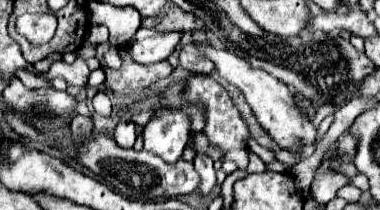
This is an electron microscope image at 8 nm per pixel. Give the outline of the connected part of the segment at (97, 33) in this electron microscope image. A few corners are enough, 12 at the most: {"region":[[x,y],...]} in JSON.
{"region":[[92,25],[86,41],[91,47],[105,43],[109,32],[104,25]]}

